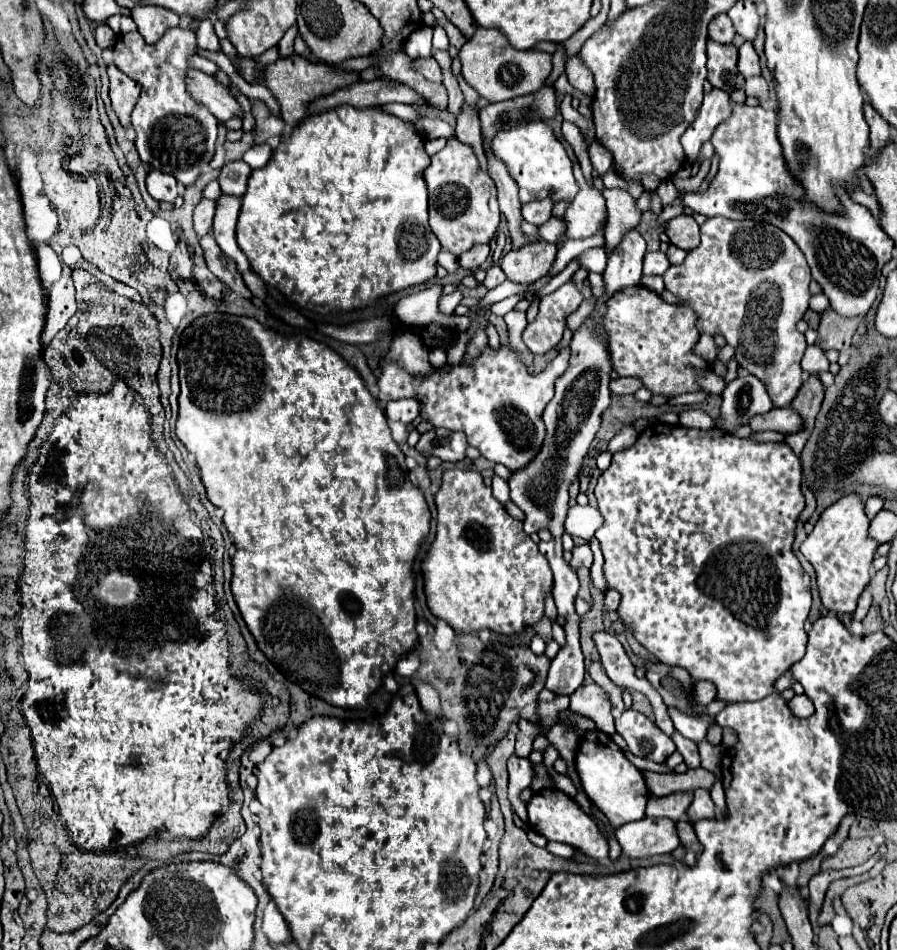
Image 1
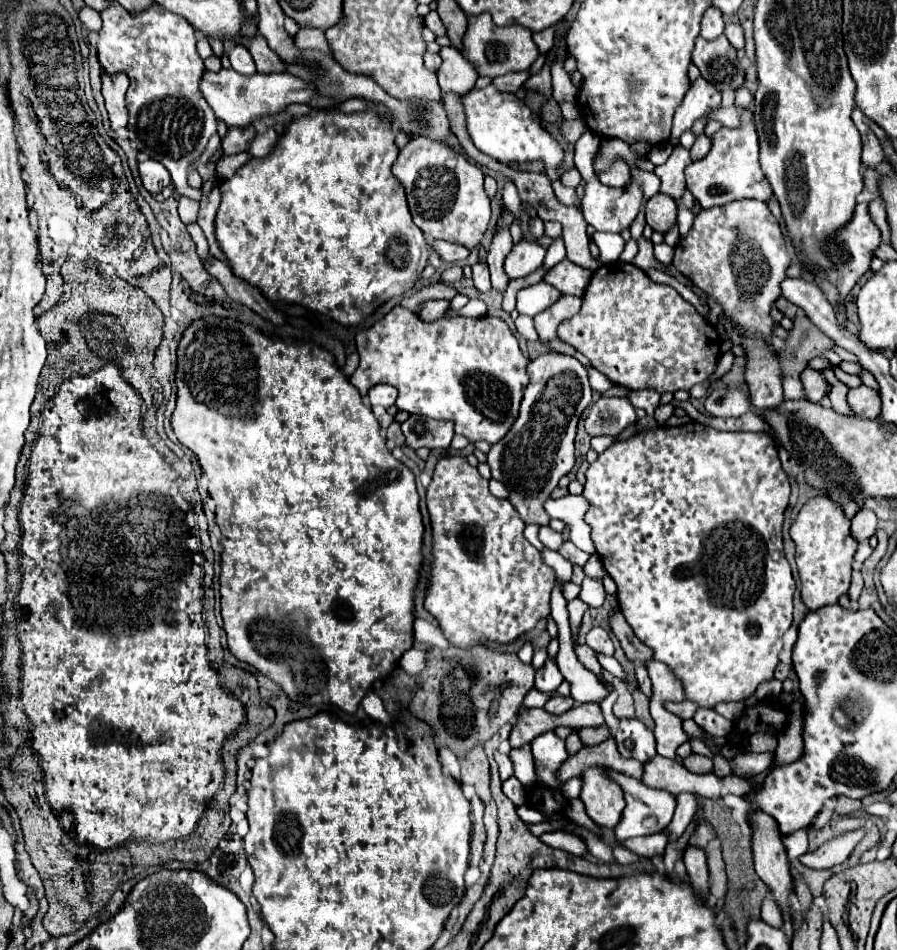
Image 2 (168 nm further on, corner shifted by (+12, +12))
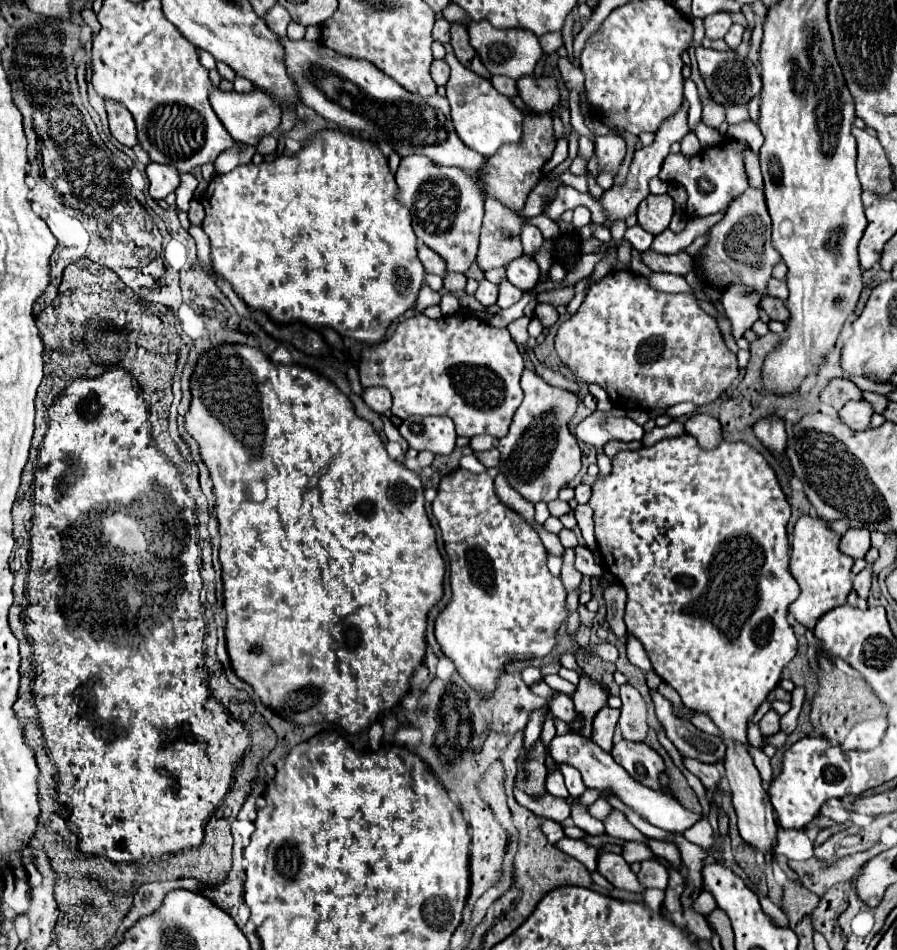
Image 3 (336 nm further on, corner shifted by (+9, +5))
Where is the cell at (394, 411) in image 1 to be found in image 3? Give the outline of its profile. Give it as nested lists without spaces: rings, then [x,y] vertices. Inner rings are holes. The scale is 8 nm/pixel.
[[[367,388],[363,390],[363,400],[377,414],[385,414],[391,408],[393,398],[391,392],[387,392],[387,388]]]

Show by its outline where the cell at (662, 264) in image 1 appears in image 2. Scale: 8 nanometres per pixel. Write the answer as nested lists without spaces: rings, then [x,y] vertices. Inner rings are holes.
[[[665,242],[654,245],[655,257],[663,264],[670,264],[672,262],[675,248],[669,246]]]

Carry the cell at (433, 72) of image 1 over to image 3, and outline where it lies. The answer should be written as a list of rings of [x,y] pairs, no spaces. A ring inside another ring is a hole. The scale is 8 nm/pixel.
[[[433,60],[433,64],[431,64],[431,76],[433,76],[437,86],[445,86],[447,84],[449,72],[451,72],[451,68],[443,60]]]

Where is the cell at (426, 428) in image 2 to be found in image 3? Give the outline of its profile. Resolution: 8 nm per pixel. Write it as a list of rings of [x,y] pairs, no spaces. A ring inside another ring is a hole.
[[[411,416],[399,426],[399,434],[415,450],[429,450],[433,454],[451,454],[455,448],[455,424],[437,416]]]

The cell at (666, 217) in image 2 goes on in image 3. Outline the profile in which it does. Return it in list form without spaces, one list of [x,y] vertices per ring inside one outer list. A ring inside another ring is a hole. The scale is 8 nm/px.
[[[651,194],[651,196],[647,196],[647,200],[643,200],[643,204],[639,204],[637,220],[643,230],[657,236],[669,228],[673,212],[675,212],[675,206],[673,206],[673,198],[669,194],[663,194],[663,196]]]

